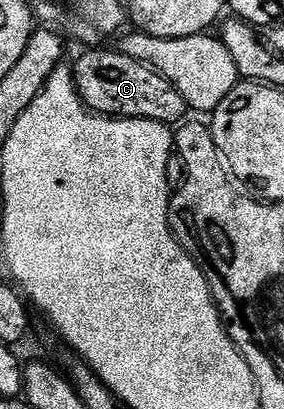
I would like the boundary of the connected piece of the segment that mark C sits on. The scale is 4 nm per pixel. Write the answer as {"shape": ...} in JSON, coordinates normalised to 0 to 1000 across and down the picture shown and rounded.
{"shape":[[[310,120],[257,152],[264,210],[310,269],[394,289],[507,289],[577,303],[630,303],[662,286],[665,264],[637,225],[595,196],[511,156],[423,132],[415,120],[377,120]]]}

